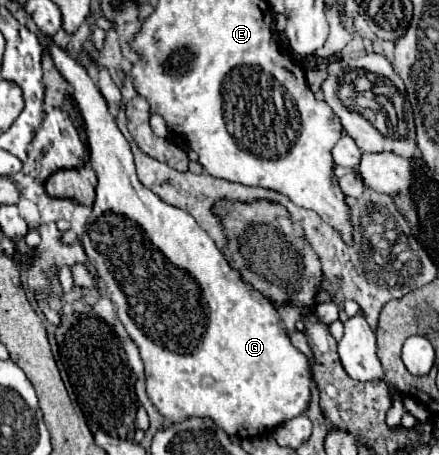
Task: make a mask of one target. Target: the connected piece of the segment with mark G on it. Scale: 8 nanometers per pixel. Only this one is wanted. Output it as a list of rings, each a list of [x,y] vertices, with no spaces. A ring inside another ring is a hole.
[[[46,41],[44,49],[74,91],[72,97],[76,99],[86,125],[90,163],[98,175],[96,201],[82,235],[82,245],[116,307],[120,323],[140,351],[140,359],[146,367],[146,391],[154,407],[170,423],[182,423],[190,417],[206,417],[228,435],[240,439],[272,433],[278,425],[302,415],[310,401],[308,359],[290,343],[276,307],[260,291],[254,291],[254,287],[242,281],[238,271],[226,263],[210,235],[198,227],[190,213],[164,203],[138,181],[130,145],[84,65],[52,41]],[[192,257],[206,257],[206,263],[194,267],[194,275],[208,305],[208,323],[192,323]]]

